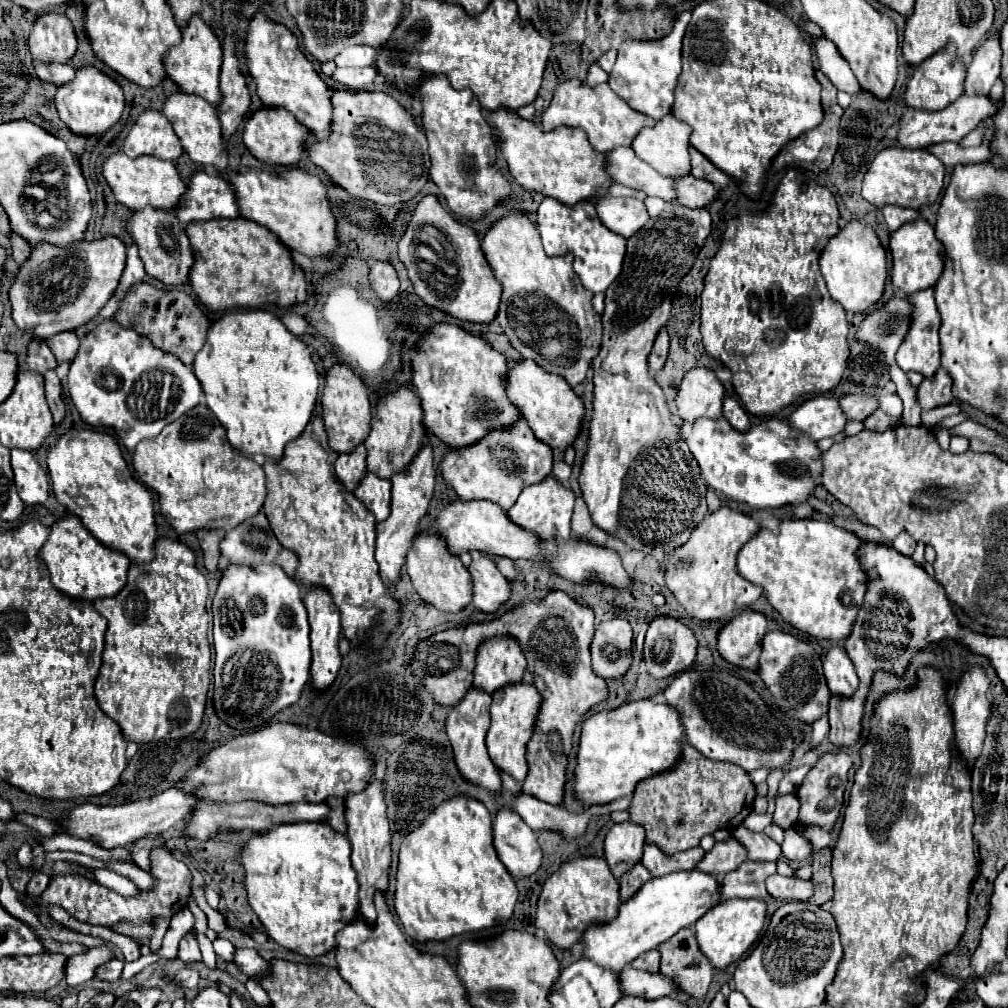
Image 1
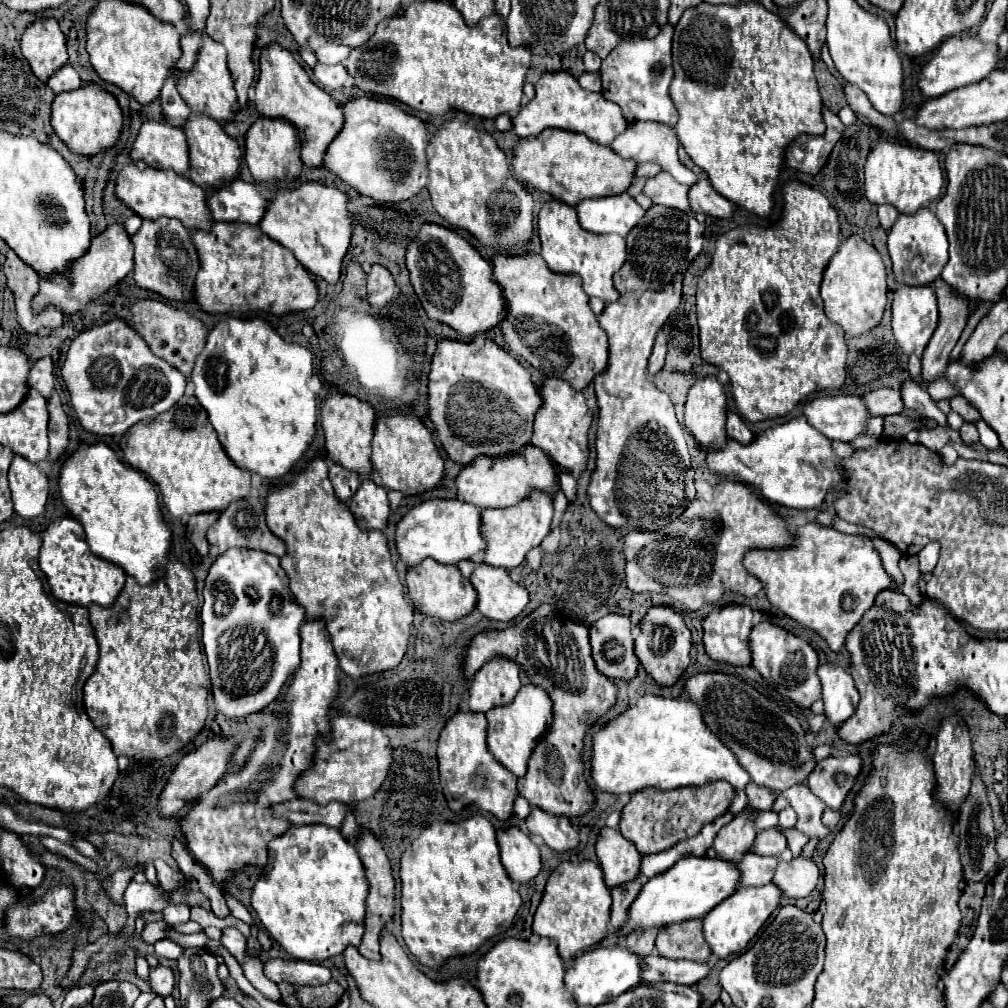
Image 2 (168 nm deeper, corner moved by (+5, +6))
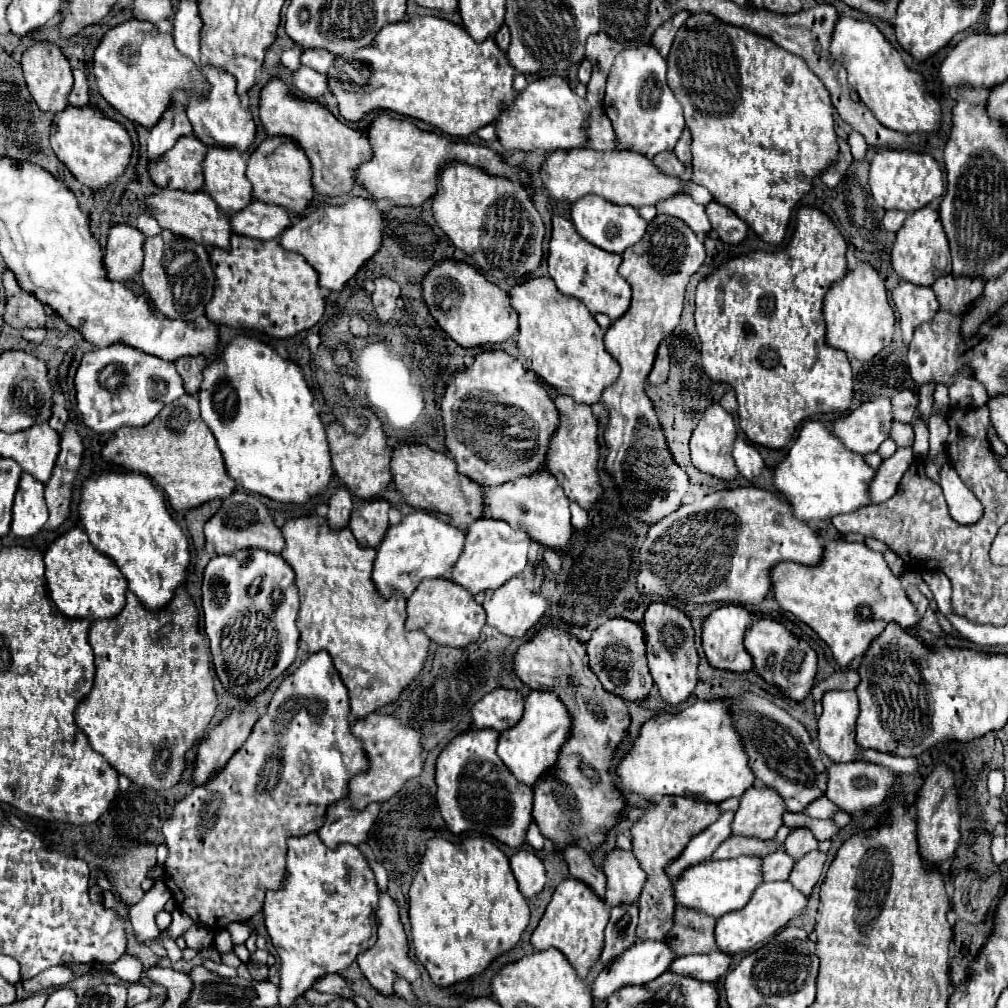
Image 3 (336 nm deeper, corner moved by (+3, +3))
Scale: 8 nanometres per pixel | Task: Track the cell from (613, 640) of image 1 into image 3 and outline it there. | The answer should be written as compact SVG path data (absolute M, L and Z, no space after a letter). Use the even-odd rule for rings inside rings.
M612 618L594 630L592 638L586 642L586 650L590 668L606 690L622 696L624 700L644 700L650 694L654 680L648 672L646 646L640 624L626 618Z

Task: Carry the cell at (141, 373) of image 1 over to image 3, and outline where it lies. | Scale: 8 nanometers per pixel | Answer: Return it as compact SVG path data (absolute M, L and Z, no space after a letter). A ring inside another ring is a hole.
M110 344L98 350L90 350L82 356L80 366L74 376L74 388L76 388L76 406L84 418L84 424L92 428L96 434L112 434L122 426L144 426L152 422L152 418L170 402L180 398L184 394L182 378L176 372L172 362L166 362L158 356L146 354L142 350L136 350L132 346L124 344Z

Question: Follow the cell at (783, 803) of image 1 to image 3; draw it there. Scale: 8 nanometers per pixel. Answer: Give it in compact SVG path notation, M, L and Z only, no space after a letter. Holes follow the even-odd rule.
M794 828L788 834L788 838L784 840L784 844L782 844L782 848L786 850L786 854L792 854L794 860L798 860L806 852L814 850L816 846L818 846L816 838L814 838L814 834L808 828Z

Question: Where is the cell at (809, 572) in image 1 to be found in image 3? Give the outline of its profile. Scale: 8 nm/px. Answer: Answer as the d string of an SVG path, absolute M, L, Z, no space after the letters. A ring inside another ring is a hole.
M830 540L824 546L824 554L820 564L806 566L806 564L792 564L792 562L780 562L770 570L772 578L772 592L778 606L802 622L806 622L832 650L836 662L840 666L846 666L850 660L862 656L868 648L868 644L880 636L884 626L888 622L900 622L904 628L912 628L918 622L916 608L908 600L906 592L900 586L900 580L890 572L886 560L882 554L870 550L862 542L846 542L846 540Z

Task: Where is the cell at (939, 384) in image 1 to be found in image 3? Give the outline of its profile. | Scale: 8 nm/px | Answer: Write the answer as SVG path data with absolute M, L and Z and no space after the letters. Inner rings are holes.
M942 276L934 282L932 290L938 296L940 306L950 314L962 314L984 290L982 278L952 278Z

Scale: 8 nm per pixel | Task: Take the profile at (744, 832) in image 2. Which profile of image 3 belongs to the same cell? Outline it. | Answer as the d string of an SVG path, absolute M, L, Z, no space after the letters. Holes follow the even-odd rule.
M754 784L740 798L740 808L732 822L732 836L758 836L762 840L774 838L782 826L786 806L772 788Z

